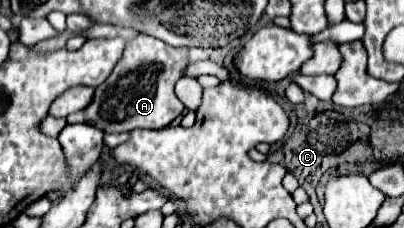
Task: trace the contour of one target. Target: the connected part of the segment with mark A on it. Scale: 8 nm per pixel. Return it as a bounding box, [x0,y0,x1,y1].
[67,33,209,133]

